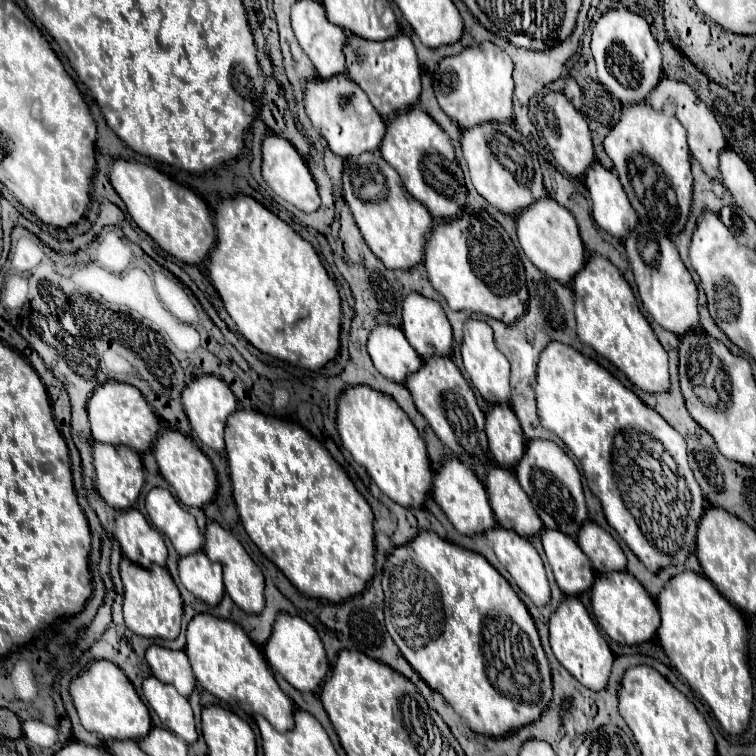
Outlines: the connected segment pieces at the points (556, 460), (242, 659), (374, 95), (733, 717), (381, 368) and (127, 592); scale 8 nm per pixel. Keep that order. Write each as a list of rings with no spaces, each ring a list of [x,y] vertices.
[[[530,440],[514,472],[516,472],[520,486],[528,494],[536,514],[542,518],[544,526],[552,530],[560,530],[574,538],[582,522],[586,520],[588,510],[586,510],[586,500],[584,500],[584,490],[582,490],[582,474],[578,472],[572,458],[556,442]]]
[[[196,614],[188,624],[186,640],[186,654],[204,690],[232,706],[240,706],[246,714],[262,714],[278,732],[292,728],[292,700],[280,690],[260,648],[248,640],[238,624],[212,614]]]
[[[398,32],[394,38],[388,38],[384,42],[372,42],[362,36],[350,34],[344,46],[344,54],[348,76],[354,78],[354,82],[368,94],[372,106],[378,110],[380,116],[388,118],[416,104],[420,96],[420,62],[416,58],[410,36]]]
[[[682,572],[670,578],[658,594],[656,604],[662,616],[658,640],[674,668],[708,702],[728,734],[744,732],[750,720],[754,692],[746,664],[748,630],[744,632],[746,622],[740,612],[698,572]]]
[[[380,324],[368,336],[368,354],[376,370],[396,382],[404,382],[408,374],[414,374],[422,360],[408,344],[400,326]]]
[[[128,558],[120,562],[120,578],[124,584],[124,622],[128,628],[144,638],[166,638],[174,640],[180,634],[180,620],[182,620],[182,598],[180,592],[162,566],[140,568]]]

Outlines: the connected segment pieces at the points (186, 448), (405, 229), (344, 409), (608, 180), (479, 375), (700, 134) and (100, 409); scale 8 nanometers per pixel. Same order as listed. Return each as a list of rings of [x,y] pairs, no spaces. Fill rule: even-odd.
[[[172,428],[162,430],[158,434],[154,446],[152,446],[152,452],[154,452],[154,458],[158,462],[162,478],[174,488],[176,496],[180,498],[180,502],[184,506],[198,506],[200,508],[200,506],[204,506],[206,502],[210,502],[214,498],[216,486],[218,486],[214,466],[202,454],[202,450],[198,446],[194,446],[192,440],[186,438],[182,432],[176,432]]]
[[[364,152],[360,156],[346,158],[342,190],[366,244],[386,264],[386,268],[408,270],[422,262],[426,236],[432,228],[432,216],[424,204],[410,204],[398,172],[392,170],[378,152]]]
[[[350,386],[338,400],[336,428],[344,448],[362,464],[376,486],[400,506],[420,508],[432,486],[432,466],[426,446],[406,412],[382,392],[368,386]]]
[[[594,162],[592,168],[588,168],[586,172],[586,188],[590,192],[590,200],[592,200],[592,216],[596,220],[596,224],[606,230],[608,234],[616,236],[616,238],[624,238],[638,222],[636,210],[632,208],[624,188],[620,188],[620,180],[616,180],[616,174],[610,172],[608,168],[604,168],[600,162]]]
[[[468,318],[464,322],[462,358],[464,358],[464,368],[466,368],[474,388],[480,392],[480,396],[492,404],[508,404],[508,400],[510,400],[510,386],[508,386],[510,364],[508,364],[506,356],[494,346],[492,328],[486,322],[480,322],[474,318]]]
[[[662,78],[660,84],[652,90],[650,94],[650,104],[660,110],[666,100],[674,100],[676,102],[676,116],[678,120],[682,122],[682,126],[686,128],[688,132],[688,146],[690,146],[690,152],[692,156],[702,164],[702,168],[706,170],[706,174],[710,178],[714,178],[716,186],[714,186],[714,192],[718,196],[722,196],[722,188],[720,188],[720,172],[718,172],[718,152],[722,152],[726,148],[726,140],[724,140],[724,134],[722,134],[722,128],[716,120],[716,116],[708,110],[708,106],[694,94],[694,90],[684,84],[684,82],[676,82],[676,80],[670,80],[670,78]]]
[[[110,380],[102,384],[92,398],[88,400],[88,416],[90,416],[90,430],[92,438],[96,442],[106,444],[124,444],[136,452],[144,452],[152,446],[156,434],[158,434],[158,418],[140,394],[138,388],[130,384],[122,384],[116,380]]]

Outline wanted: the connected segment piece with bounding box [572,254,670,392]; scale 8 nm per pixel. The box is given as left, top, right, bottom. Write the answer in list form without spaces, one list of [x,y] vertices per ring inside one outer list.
[[[594,254],[576,274],[572,290],[576,298],[576,320],[578,320],[580,342],[592,346],[600,356],[610,360],[640,390],[664,392],[670,386],[668,354],[658,344],[652,326],[640,312],[638,300],[630,284],[624,280],[618,268],[608,258]]]

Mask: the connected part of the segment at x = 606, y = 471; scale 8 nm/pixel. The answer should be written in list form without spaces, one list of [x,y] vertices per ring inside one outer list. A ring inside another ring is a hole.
[[[550,342],[542,350],[534,394],[540,422],[578,458],[590,490],[602,502],[608,524],[620,534],[628,548],[650,572],[658,572],[658,568],[670,564],[682,564],[692,550],[698,520],[704,512],[704,496],[688,466],[684,438],[606,368],[560,342]]]

